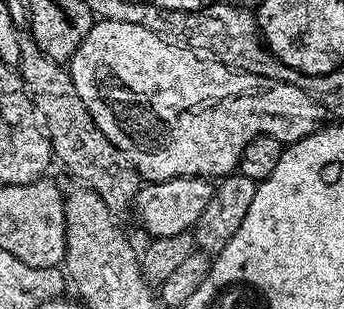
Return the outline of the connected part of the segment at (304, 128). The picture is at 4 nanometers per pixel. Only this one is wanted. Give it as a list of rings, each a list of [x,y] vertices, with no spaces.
[[[95,20],[88,35],[84,35],[84,43],[80,43],[80,47],[76,47],[76,51],[70,56],[68,68],[72,83],[76,83],[76,92],[80,95],[80,99],[84,99],[84,107],[88,107],[88,115],[92,115],[96,127],[100,127],[102,134],[133,163],[139,178],[146,183],[171,181],[173,177],[221,179],[237,170],[240,155],[244,151],[244,147],[248,147],[248,143],[252,143],[252,139],[256,139],[260,135],[272,135],[272,139],[280,139],[283,143],[299,141],[307,137],[309,133],[313,133],[324,121],[322,106],[311,99],[300,87],[287,81],[277,81],[260,75],[242,73],[238,69],[229,69],[221,61],[213,60],[206,55],[199,55],[195,50],[177,44],[158,33],[148,31],[136,23]]]

